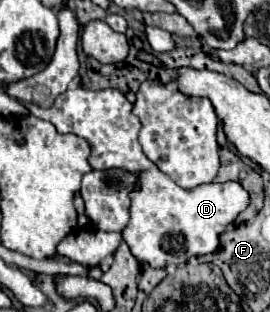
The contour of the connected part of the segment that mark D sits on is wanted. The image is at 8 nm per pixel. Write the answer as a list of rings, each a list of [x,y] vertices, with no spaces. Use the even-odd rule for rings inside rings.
[[[70,88],[64,94],[60,94],[50,108],[40,108],[34,104],[26,104],[30,114],[48,120],[56,126],[62,134],[76,134],[84,140],[88,140],[92,152],[90,152],[90,166],[94,170],[108,170],[108,168],[120,168],[136,176],[136,190],[130,192],[130,222],[122,230],[124,242],[130,246],[130,252],[138,262],[146,262],[152,268],[168,268],[186,264],[194,256],[204,256],[220,246],[220,230],[226,228],[230,222],[236,220],[240,212],[244,212],[250,206],[250,194],[244,190],[240,182],[208,182],[202,186],[196,186],[194,190],[182,190],[170,176],[162,174],[154,162],[146,158],[138,144],[138,132],[140,132],[140,120],[132,114],[132,104],[126,100],[126,96],[120,90],[106,88],[106,90],[88,90],[88,88]]]

